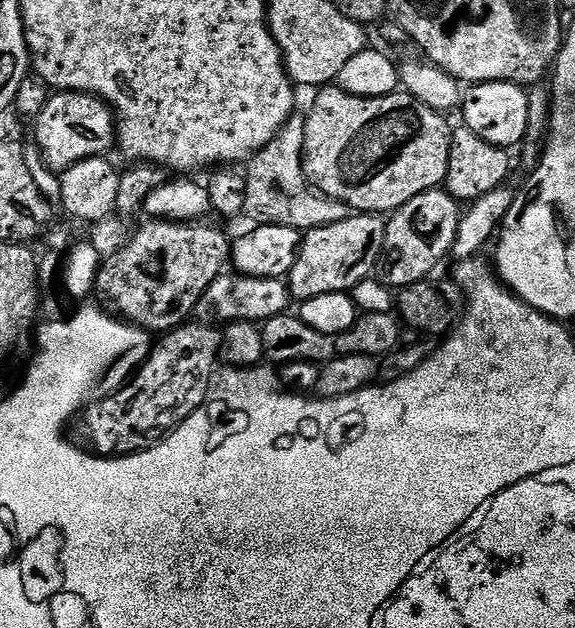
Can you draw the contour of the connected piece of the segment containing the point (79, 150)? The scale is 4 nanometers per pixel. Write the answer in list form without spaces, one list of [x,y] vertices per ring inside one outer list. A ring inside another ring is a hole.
[[[56,92],[49,95],[42,114],[34,121],[36,139],[45,166],[59,174],[83,160],[104,156],[116,142],[114,113],[103,100],[85,92]]]

